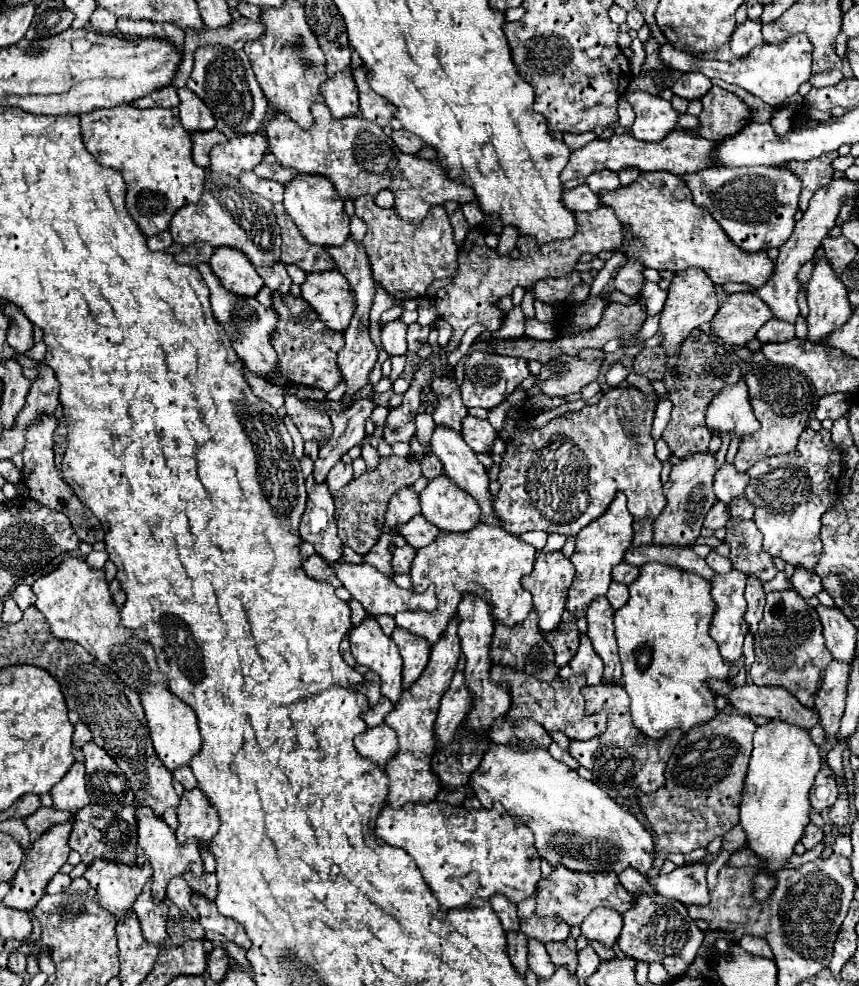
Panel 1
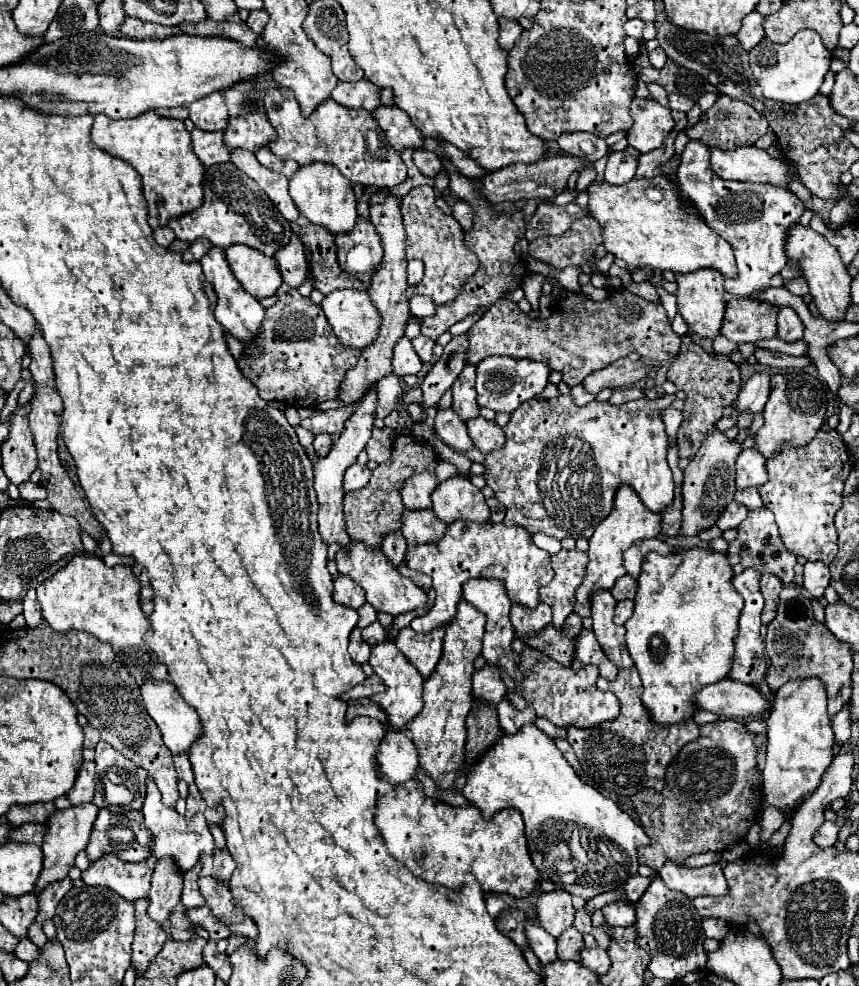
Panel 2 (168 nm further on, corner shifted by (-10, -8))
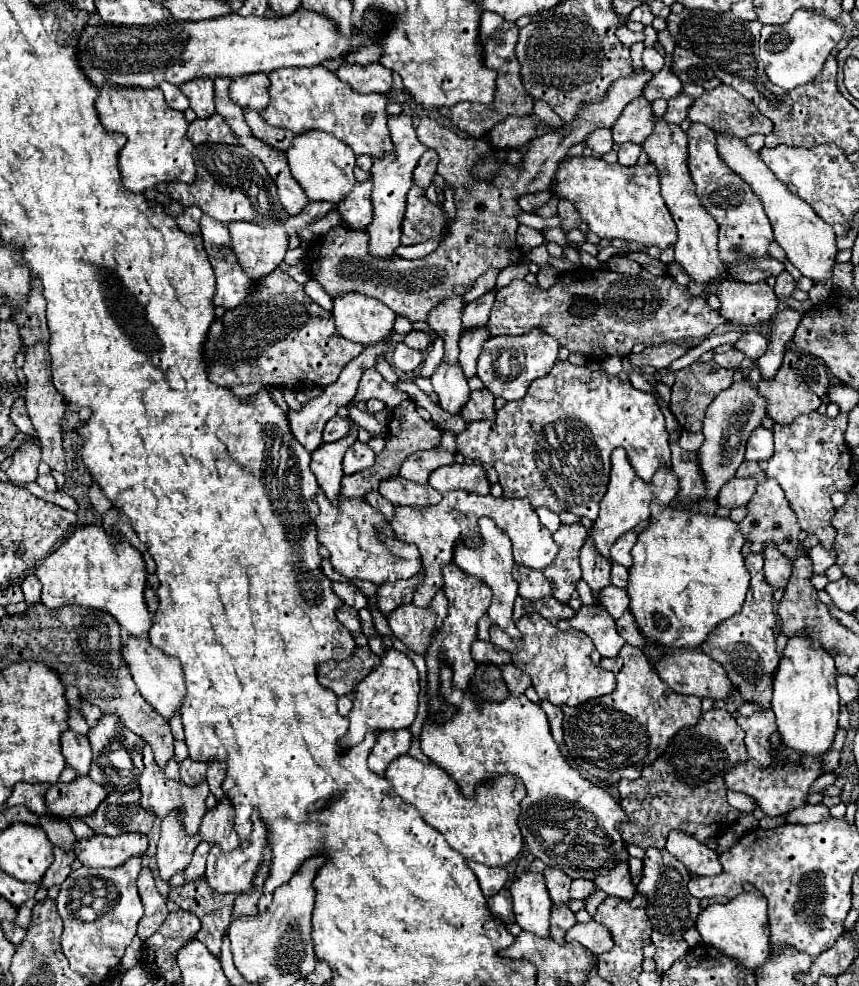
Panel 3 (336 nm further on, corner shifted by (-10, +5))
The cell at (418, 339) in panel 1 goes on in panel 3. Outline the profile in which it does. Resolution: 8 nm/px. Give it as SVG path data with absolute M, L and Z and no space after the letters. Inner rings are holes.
M414 330L404 338L404 342L406 342L406 346L410 346L414 350L420 350L420 352L426 352L428 346L430 346L428 336L424 332L414 332Z

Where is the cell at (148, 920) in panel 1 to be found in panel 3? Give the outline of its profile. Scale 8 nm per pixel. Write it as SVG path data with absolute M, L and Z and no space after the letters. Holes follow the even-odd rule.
M170 814L170 818L164 818L156 850L160 878L170 880L176 872L184 870L192 860L192 852L198 842L202 842L202 834L188 836L186 830L182 830L182 822L178 822L174 814Z

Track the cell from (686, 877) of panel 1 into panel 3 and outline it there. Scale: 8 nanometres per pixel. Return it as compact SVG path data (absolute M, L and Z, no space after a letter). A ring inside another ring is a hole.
M672 830L668 834L666 850L676 856L690 872L696 872L700 876L718 876L722 872L718 854L714 850L678 830Z

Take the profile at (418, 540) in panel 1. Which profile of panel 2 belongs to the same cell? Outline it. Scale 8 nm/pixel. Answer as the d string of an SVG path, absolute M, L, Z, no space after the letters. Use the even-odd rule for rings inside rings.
M406 509L402 515L402 535L408 545L438 543L444 531L446 531L446 525L434 515L432 509L428 511Z

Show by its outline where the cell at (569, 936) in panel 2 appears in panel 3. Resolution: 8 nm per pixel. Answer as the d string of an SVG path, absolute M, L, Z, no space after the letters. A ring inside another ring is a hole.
M562 902L562 906L552 904L552 914L550 914L550 938L558 944L564 944L564 934L570 926L576 924L574 912L568 908L568 904Z

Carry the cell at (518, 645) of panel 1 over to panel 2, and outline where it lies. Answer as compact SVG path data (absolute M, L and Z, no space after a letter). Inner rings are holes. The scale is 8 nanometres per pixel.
M540 603L536 609L528 609L522 605L512 605L510 621L516 631L516 639L536 637L550 621L552 621L552 609L546 603Z

